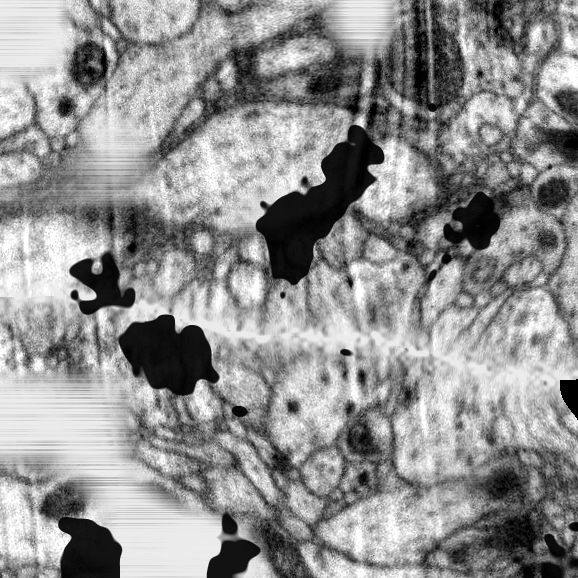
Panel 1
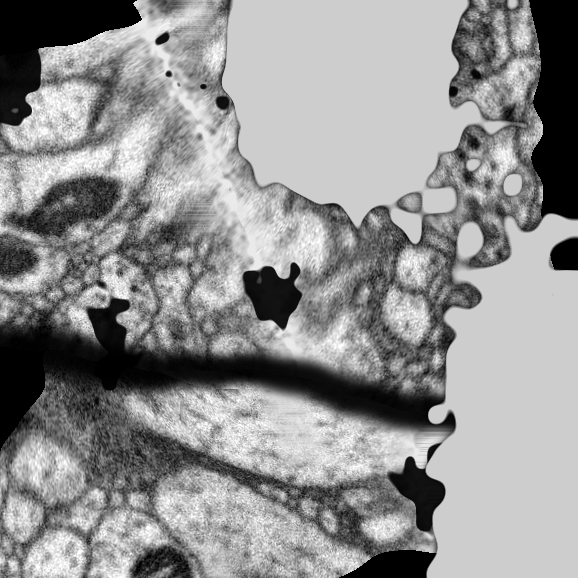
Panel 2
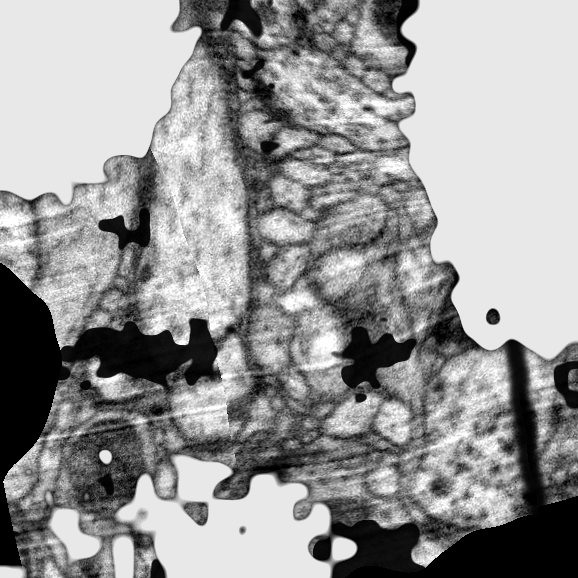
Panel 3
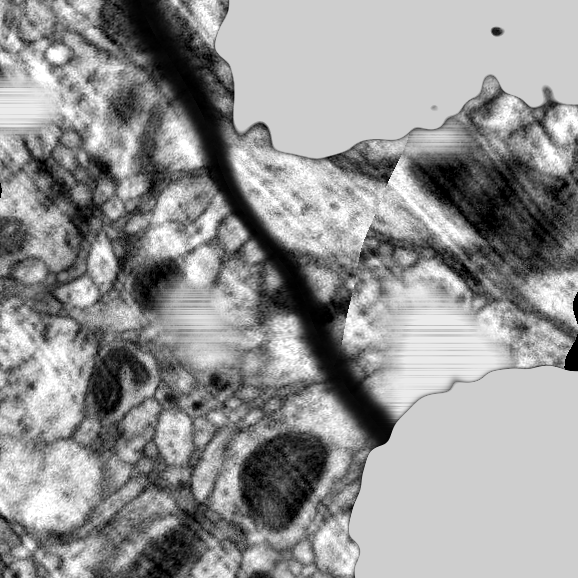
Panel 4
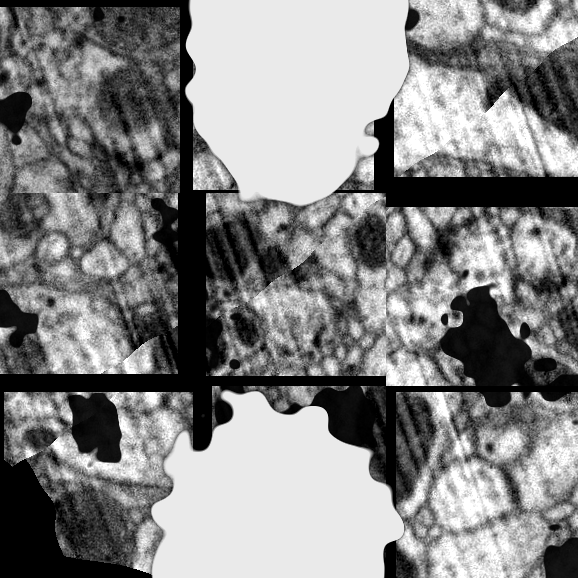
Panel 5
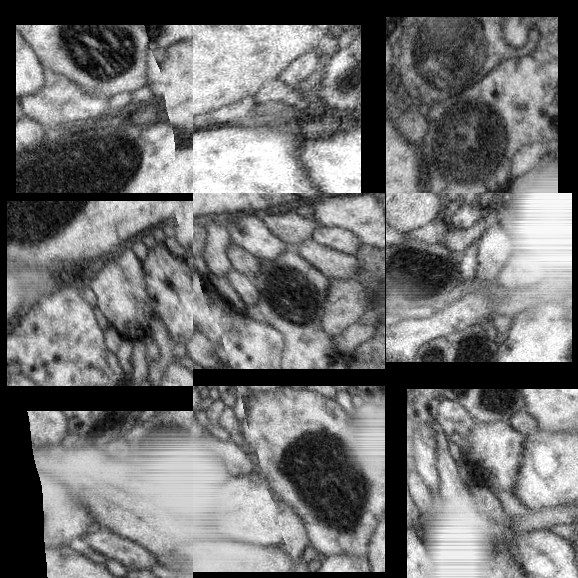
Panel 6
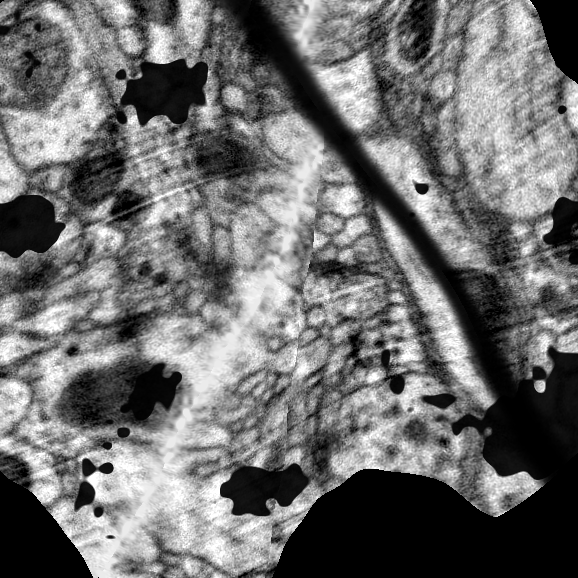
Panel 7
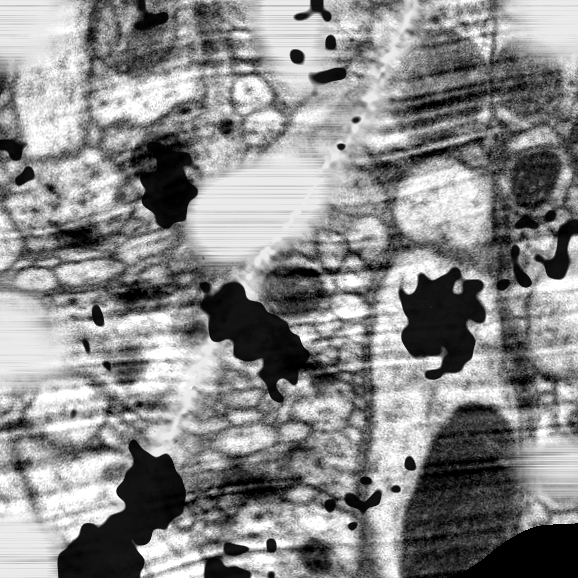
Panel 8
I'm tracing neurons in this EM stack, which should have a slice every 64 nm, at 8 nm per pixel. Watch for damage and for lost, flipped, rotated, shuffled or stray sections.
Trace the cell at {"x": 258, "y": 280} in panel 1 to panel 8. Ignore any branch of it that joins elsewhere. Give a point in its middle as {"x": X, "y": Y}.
{"x": 349, "y": 307}

